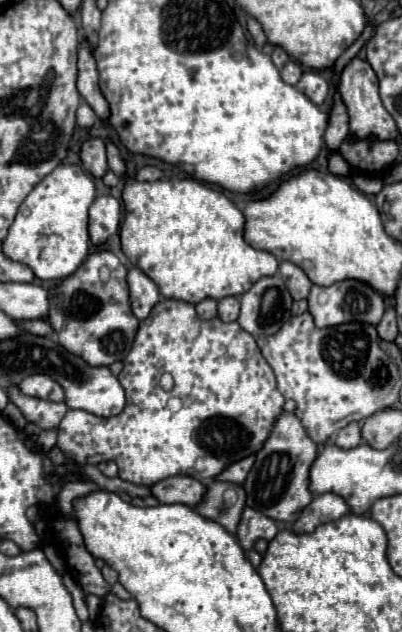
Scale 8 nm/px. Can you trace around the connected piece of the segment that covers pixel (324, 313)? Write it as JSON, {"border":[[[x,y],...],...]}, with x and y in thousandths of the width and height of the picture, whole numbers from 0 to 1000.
{"border":[[[858,441],[858,445],[828,448],[818,454],[779,451],[764,476],[769,476],[769,495],[784,502],[789,517],[833,517],[833,514],[868,511],[868,508],[938,514],[958,495],[953,467],[943,460],[933,460],[923,451],[888,445],[888,441]]]}

